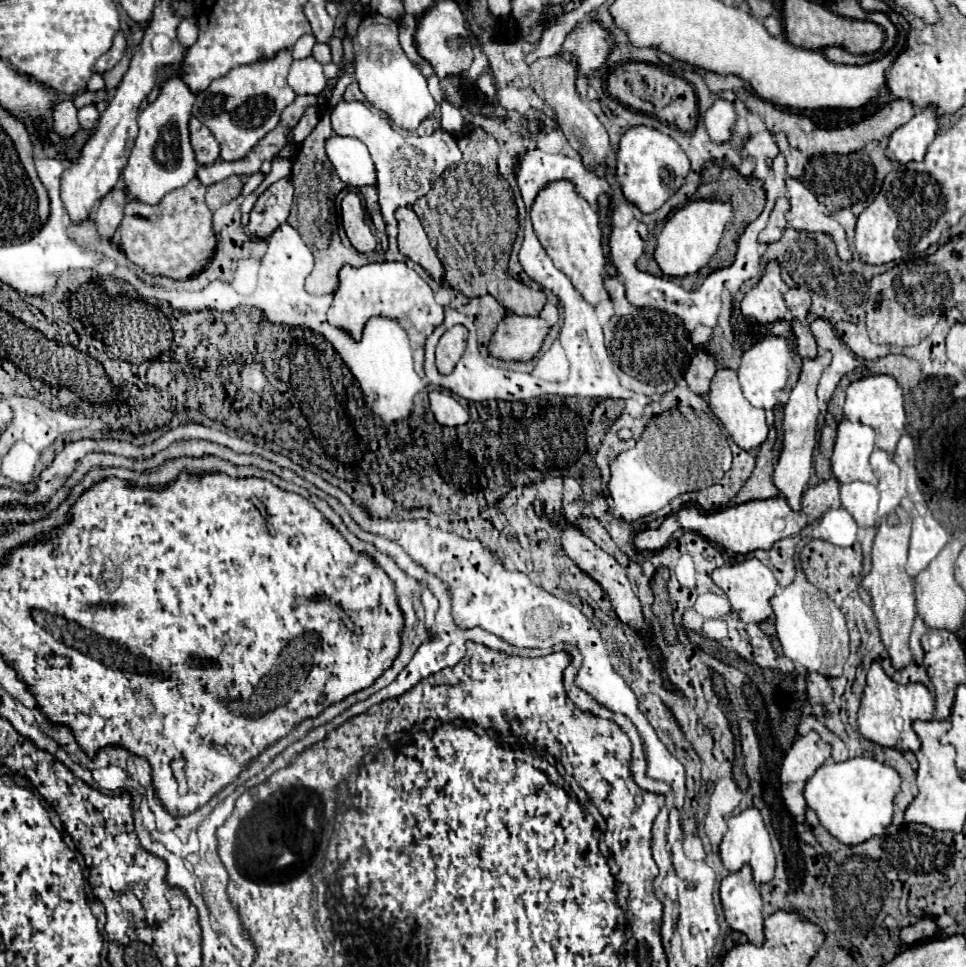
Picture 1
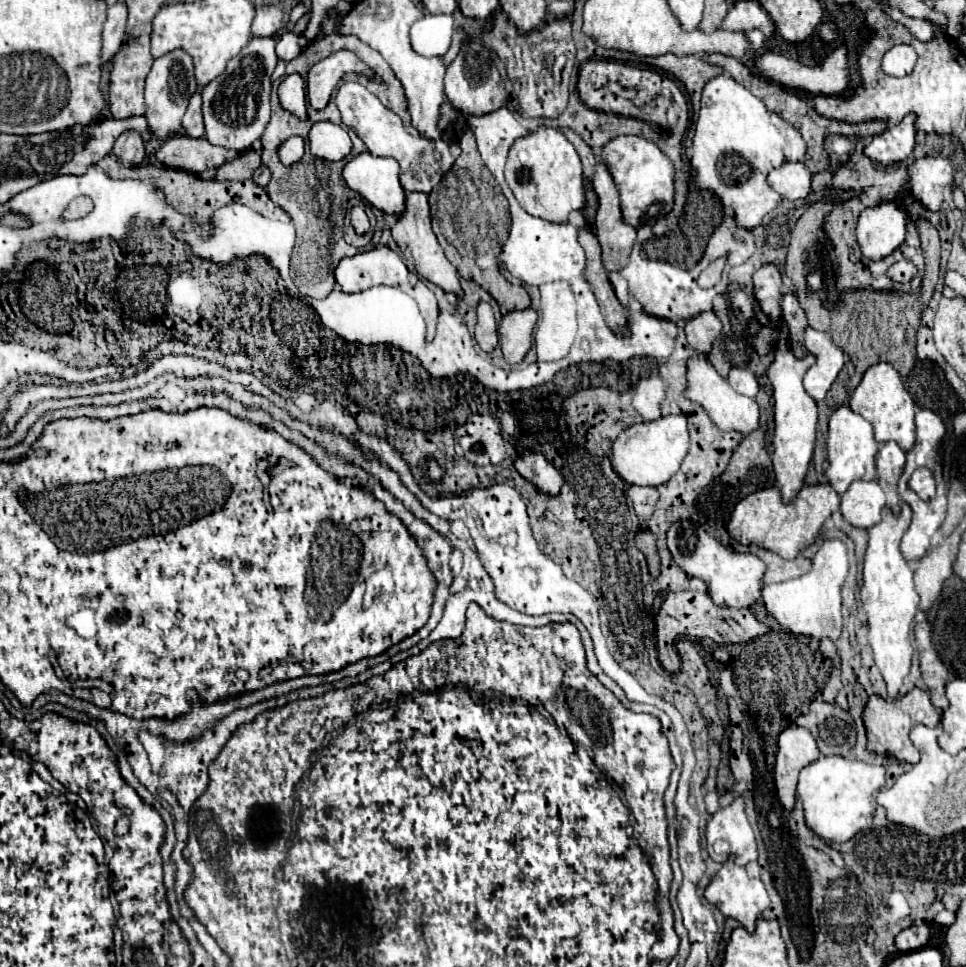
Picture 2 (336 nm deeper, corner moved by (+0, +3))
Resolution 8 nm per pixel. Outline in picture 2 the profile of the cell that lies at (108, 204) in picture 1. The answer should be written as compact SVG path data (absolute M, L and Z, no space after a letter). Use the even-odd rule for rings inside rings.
M124 132L116 140L112 154L126 168L134 168L134 166L140 166L144 162L144 158L146 158L146 146L144 146L144 140L136 132Z

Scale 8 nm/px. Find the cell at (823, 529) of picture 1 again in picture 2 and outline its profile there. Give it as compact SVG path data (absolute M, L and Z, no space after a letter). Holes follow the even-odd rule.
M826 538L822 540L818 554L814 554L812 568L808 574L768 584L762 588L762 598L766 604L768 614L772 614L782 628L790 630L792 634L804 634L810 638L830 638L836 642L842 630L842 584L848 576L848 550L840 538Z

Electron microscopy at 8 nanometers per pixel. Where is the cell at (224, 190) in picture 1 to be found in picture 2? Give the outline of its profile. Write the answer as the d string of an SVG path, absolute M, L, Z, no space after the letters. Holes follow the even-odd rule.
M246 150L240 158L220 166L216 170L216 180L248 180L258 166L262 166L260 154L256 150Z

